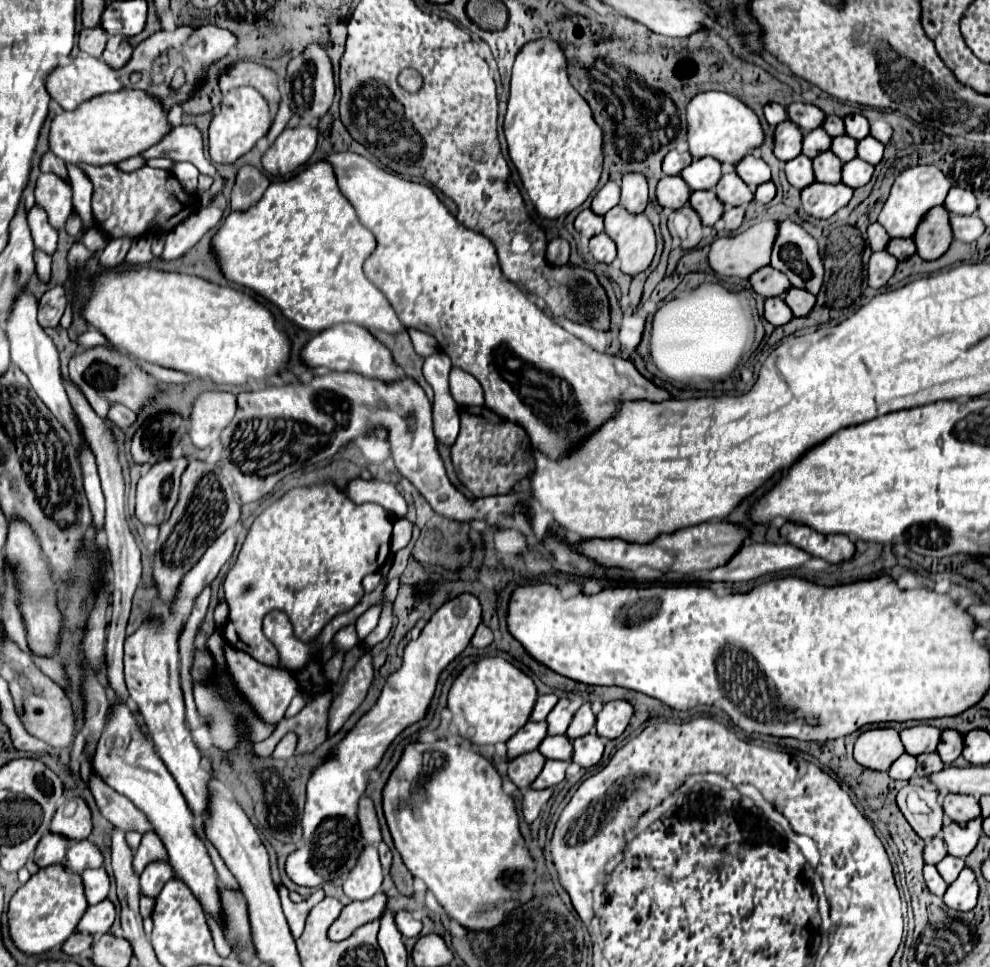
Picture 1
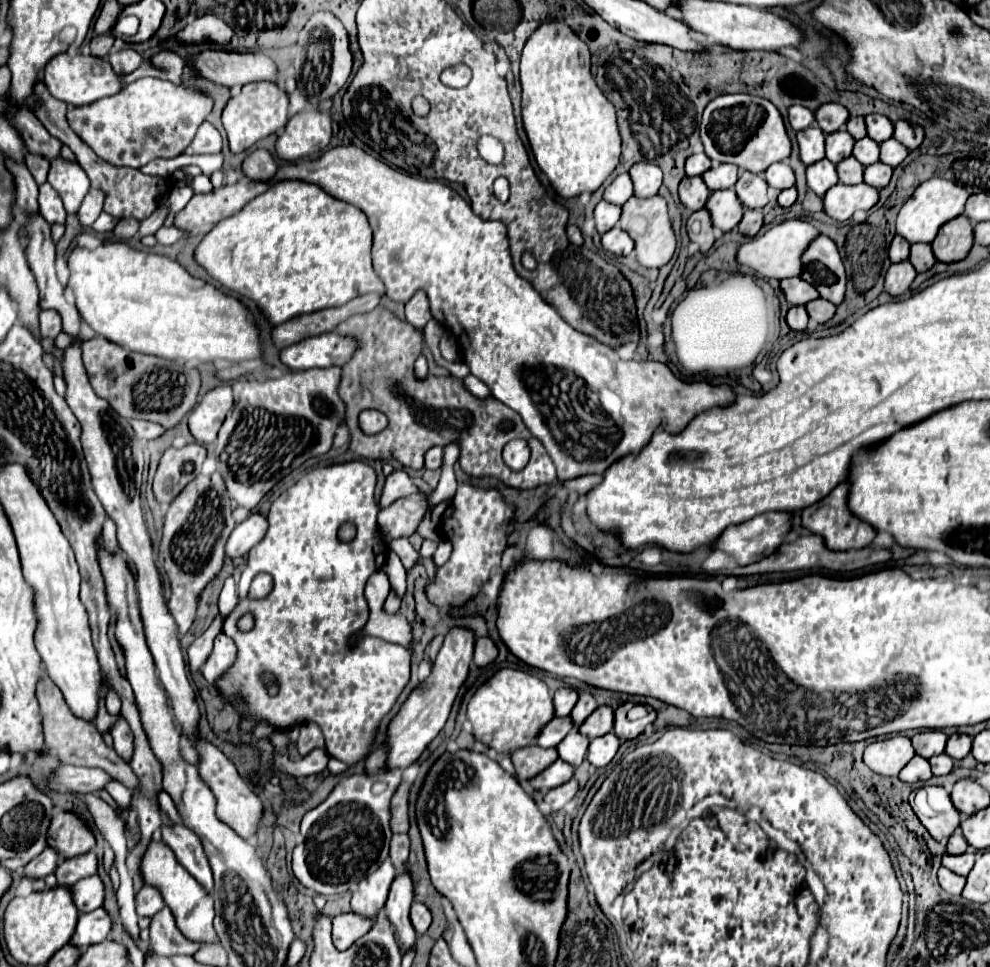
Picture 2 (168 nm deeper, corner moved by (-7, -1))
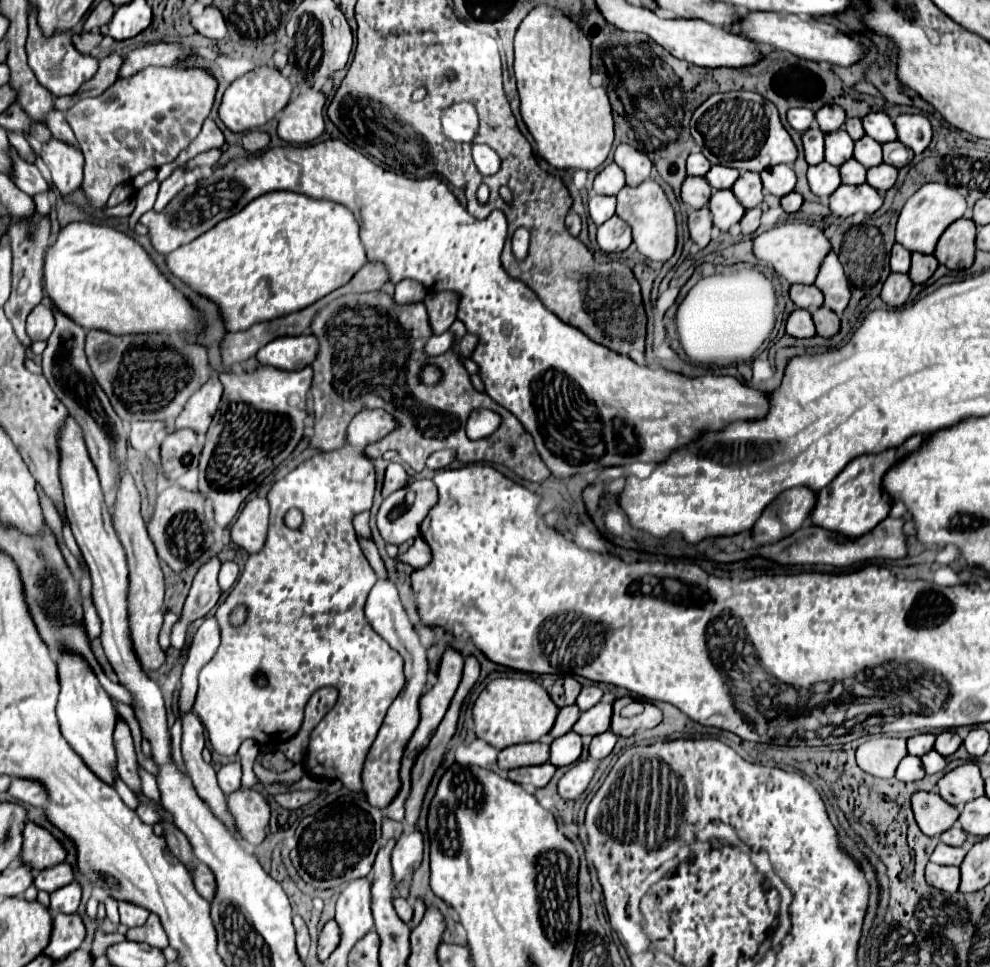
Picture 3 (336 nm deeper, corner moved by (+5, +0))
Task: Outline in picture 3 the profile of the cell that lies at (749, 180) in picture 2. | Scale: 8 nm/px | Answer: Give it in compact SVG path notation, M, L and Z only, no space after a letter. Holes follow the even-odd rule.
M744 172L736 184L732 186L734 196L740 200L740 204L750 210L756 208L762 202L762 182L760 182L760 174L756 172Z

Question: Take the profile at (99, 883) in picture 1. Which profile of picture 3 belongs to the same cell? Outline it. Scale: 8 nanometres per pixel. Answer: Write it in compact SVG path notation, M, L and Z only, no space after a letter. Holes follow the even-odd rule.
M76 882L56 890L50 894L50 910L54 912L64 912L64 914L74 914L80 904L80 886Z

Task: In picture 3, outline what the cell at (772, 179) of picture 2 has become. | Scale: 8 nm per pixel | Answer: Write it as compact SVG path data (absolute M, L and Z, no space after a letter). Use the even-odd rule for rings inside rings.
M778 164L778 166L766 168L766 170L762 172L762 184L764 184L764 188L766 188L770 194L782 198L782 196L786 196L788 192L794 192L796 174L794 174L794 170L792 170L790 166Z

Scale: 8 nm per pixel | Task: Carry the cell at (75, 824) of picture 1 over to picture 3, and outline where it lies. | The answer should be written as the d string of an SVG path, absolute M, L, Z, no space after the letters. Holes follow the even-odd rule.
M28 822L22 830L22 858L20 862L32 870L46 870L54 864L64 862L66 850L62 844L44 828Z

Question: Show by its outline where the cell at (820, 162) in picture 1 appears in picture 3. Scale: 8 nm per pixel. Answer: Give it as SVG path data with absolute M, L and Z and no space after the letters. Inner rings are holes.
M852 158L840 166L840 176L842 176L842 184L860 186L866 182L866 168L862 164L858 164L858 160Z

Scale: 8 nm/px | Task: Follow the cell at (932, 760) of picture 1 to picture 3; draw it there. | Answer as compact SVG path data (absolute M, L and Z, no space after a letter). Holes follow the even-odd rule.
M930 750L928 754L922 756L922 764L924 764L926 774L936 774L936 772L944 770L944 766L946 766L946 758L940 756L936 750Z

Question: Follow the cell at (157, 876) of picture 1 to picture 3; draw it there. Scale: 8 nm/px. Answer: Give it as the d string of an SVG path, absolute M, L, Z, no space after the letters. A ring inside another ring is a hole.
M120 902L118 908L120 908L120 924L124 924L128 928L136 928L136 926L146 924L146 918L150 914L150 912L146 912L146 908L138 908L138 906L126 904L126 902Z

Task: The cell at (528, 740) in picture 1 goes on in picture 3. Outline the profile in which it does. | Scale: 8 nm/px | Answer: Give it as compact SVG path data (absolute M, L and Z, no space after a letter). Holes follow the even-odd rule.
M576 704L562 708L558 718L556 718L556 724L554 724L552 732L550 732L550 738L558 738L558 736L564 736L566 732L570 732L578 718L580 718L580 710L578 710Z

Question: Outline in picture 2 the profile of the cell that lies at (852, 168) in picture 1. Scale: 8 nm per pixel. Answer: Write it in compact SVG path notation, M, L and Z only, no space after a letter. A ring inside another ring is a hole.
M874 163L874 165L868 165L864 169L864 183L874 187L874 189L886 187L890 177L892 177L892 167L884 165L884 163Z

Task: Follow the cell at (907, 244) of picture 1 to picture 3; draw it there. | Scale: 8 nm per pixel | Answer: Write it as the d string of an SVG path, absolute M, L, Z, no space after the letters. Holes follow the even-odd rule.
M912 254L912 268L910 268L910 278L914 284L924 284L938 268L938 260L934 256L926 254Z

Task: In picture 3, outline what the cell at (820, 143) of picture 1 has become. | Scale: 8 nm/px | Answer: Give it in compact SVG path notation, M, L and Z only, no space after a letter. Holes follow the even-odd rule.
M836 130L826 134L826 162L832 166L842 166L854 156L854 140L846 130Z

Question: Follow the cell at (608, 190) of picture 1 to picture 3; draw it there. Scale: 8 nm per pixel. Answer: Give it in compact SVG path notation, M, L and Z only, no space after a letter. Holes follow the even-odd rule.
M612 162L604 166L604 170L600 170L598 176L594 178L594 192L604 196L614 196L624 188L624 184L626 180L624 180L622 168L616 162Z

